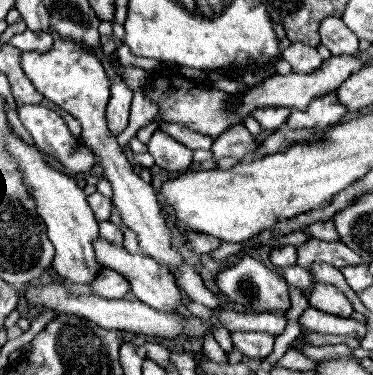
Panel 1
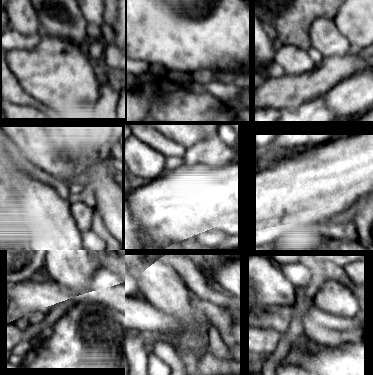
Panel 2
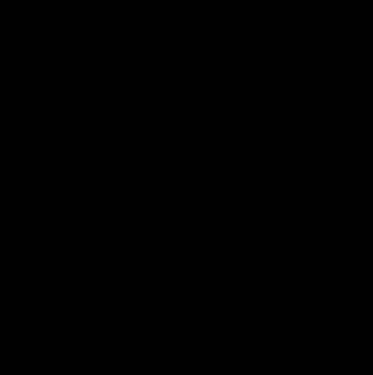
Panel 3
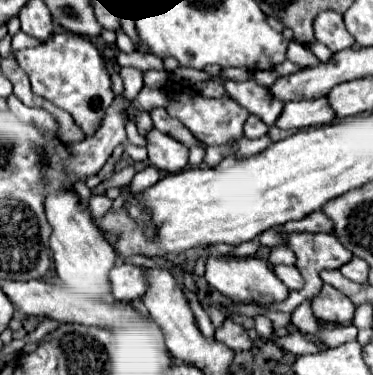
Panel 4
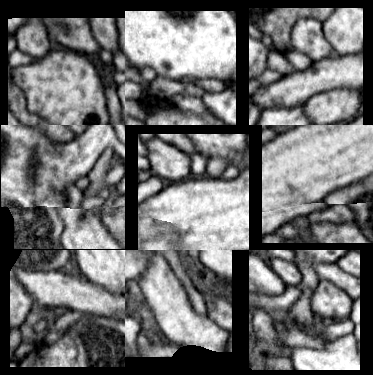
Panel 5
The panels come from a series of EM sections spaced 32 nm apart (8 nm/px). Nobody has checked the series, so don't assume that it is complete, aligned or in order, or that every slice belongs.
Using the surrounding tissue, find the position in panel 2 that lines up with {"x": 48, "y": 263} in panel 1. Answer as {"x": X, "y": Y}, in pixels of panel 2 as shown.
{"x": 40, "y": 263}

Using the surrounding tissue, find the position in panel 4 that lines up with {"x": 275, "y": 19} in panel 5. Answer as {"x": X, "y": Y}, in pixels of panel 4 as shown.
{"x": 296, "y": 11}

